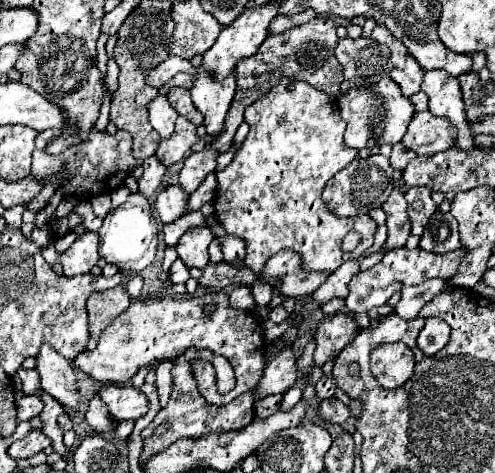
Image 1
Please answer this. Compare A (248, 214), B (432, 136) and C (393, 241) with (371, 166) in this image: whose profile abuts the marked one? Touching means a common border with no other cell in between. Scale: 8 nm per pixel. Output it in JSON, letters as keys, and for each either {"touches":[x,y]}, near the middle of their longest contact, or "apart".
{"A":{"touches":[324,202]},"B":"apart","C":{"touches":[387,197]}}

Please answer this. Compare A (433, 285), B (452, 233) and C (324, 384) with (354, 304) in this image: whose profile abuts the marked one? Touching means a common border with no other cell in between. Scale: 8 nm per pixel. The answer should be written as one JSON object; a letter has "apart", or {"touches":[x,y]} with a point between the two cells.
{"A":{"touches":[423,281]},"B":{"touches":[438,253]},"C":"apart"}

